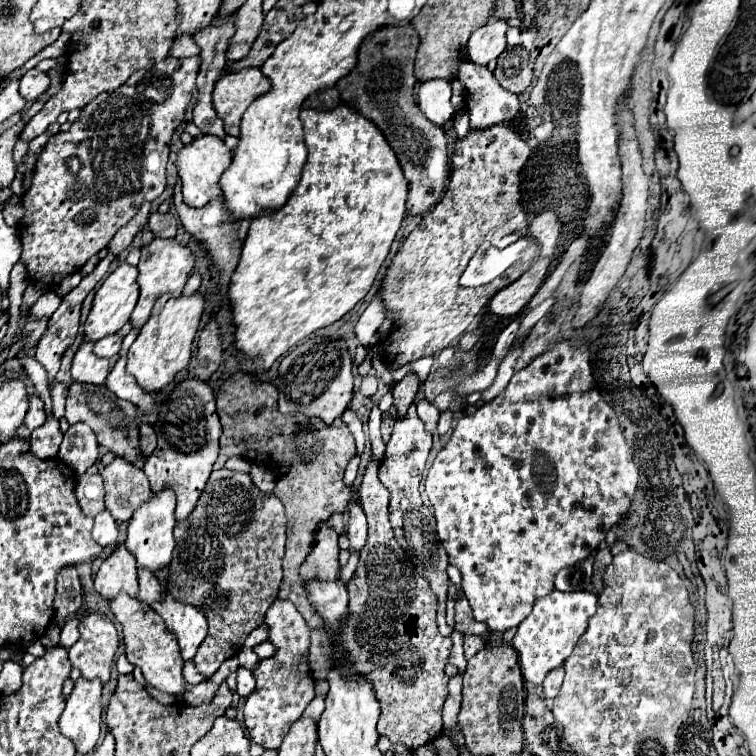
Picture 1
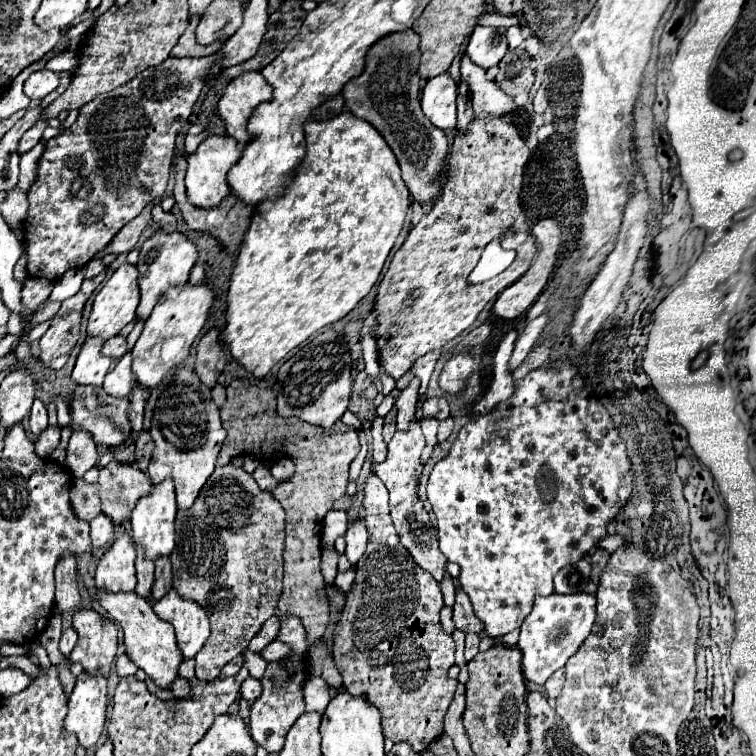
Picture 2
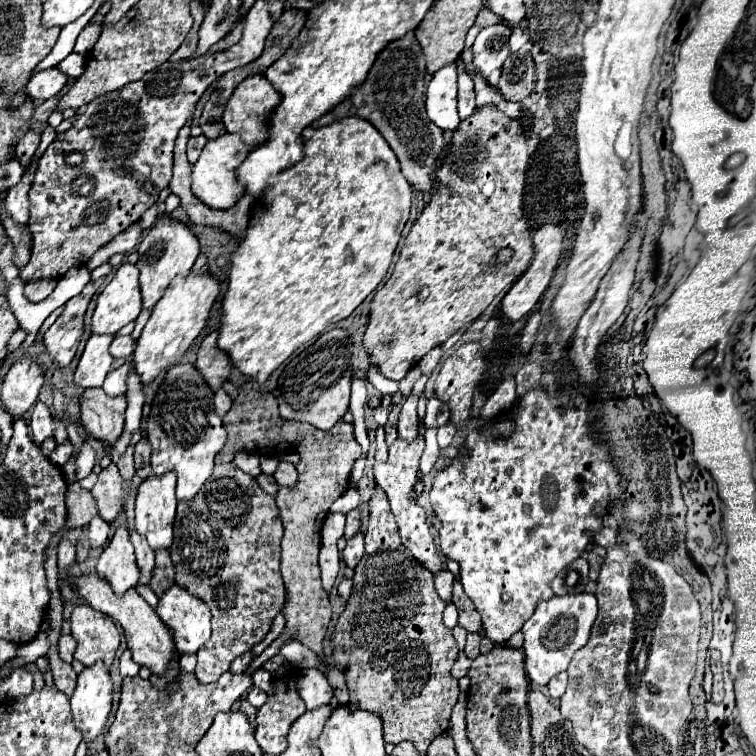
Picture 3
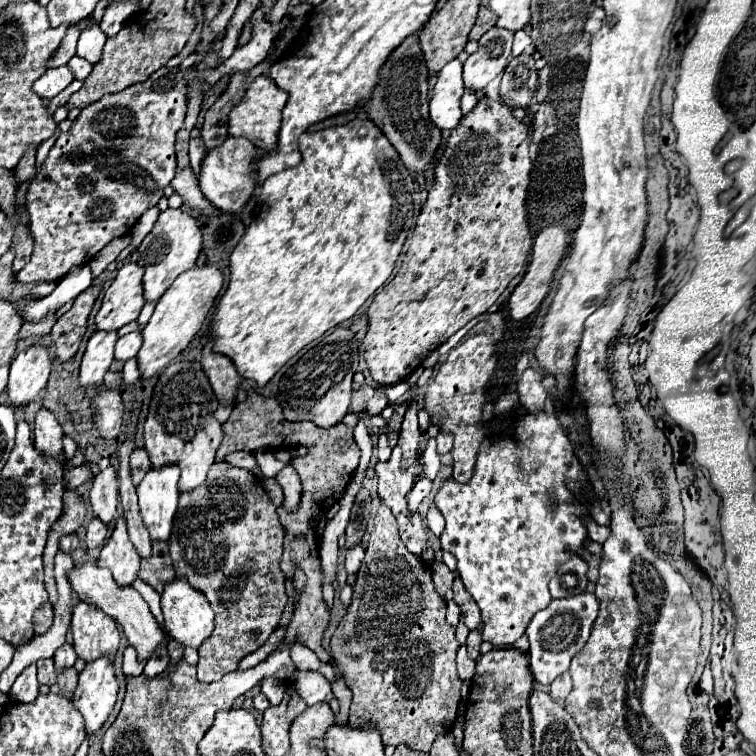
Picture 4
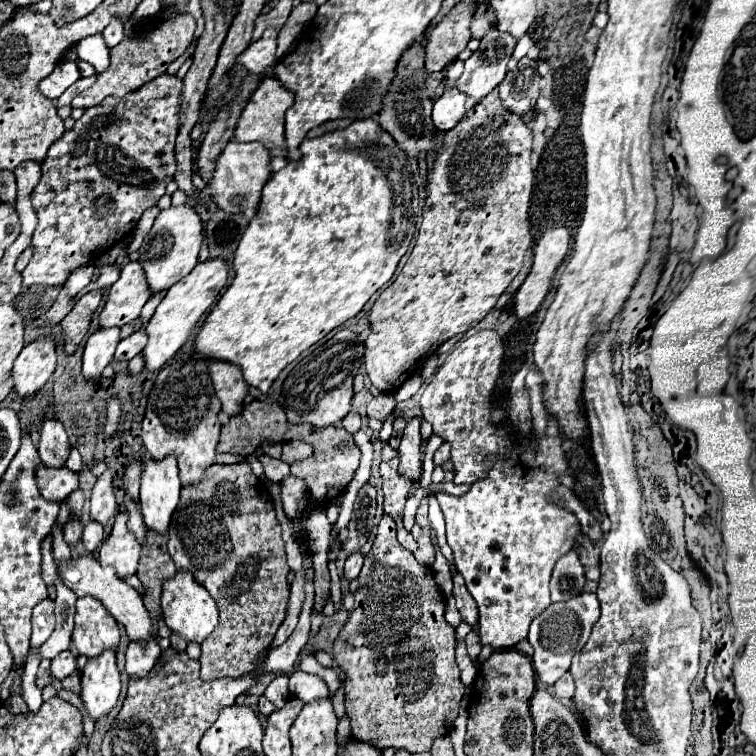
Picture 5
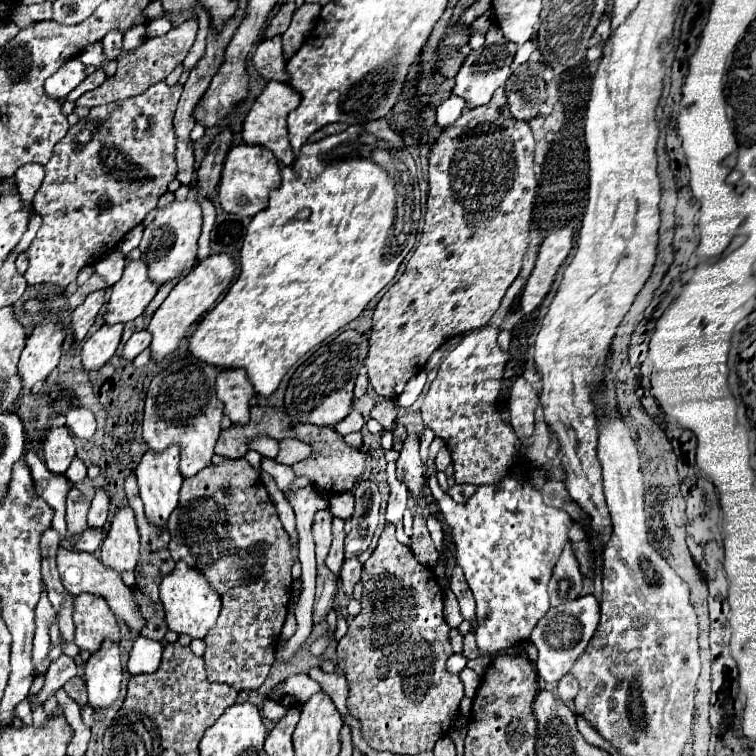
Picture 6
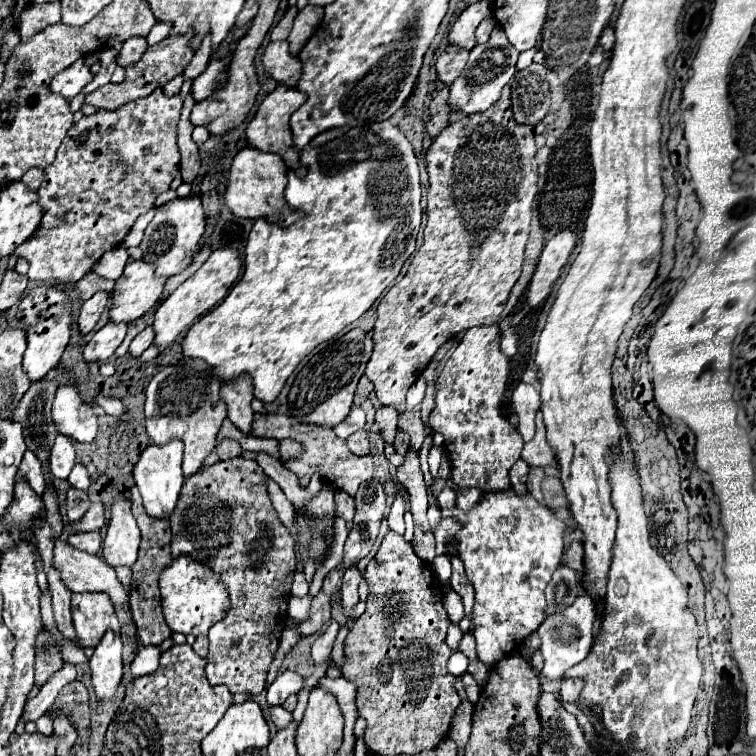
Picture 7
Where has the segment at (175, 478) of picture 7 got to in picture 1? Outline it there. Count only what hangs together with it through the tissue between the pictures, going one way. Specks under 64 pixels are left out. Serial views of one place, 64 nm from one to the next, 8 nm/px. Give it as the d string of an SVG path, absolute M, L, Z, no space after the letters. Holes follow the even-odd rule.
M162 490L160 494L152 496L146 504L142 504L130 524L128 524L128 538L126 538L126 548L134 554L136 564L148 572L158 572L160 568L168 568L172 562L172 552L174 552L174 508L176 508L176 498L172 490Z

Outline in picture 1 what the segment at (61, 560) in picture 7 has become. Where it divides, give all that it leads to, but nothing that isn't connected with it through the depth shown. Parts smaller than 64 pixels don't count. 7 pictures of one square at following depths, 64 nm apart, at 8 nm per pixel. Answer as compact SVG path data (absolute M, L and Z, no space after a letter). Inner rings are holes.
M120 592L114 600L110 600L110 608L116 616L116 620L124 628L124 644L126 644L126 658L138 666L150 686L154 686L160 692L172 694L172 696L182 696L186 692L186 678L182 674L182 658L178 652L178 644L172 636L172 632L166 630L162 618L144 604L140 604L136 598L128 596L126 592Z

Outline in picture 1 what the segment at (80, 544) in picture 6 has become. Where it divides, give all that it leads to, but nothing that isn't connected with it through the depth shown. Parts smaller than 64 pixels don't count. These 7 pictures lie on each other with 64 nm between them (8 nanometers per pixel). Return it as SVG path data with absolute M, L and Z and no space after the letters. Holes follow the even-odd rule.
M102 510L94 518L94 528L92 528L92 538L100 546L114 546L118 540L118 524L112 520L112 514L108 510Z

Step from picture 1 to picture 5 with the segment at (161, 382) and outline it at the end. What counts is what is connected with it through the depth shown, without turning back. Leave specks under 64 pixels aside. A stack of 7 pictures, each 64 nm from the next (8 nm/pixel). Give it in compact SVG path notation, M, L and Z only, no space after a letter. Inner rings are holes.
M214 258L214 260L198 262L196 268L188 276L178 280L166 292L166 296L162 298L162 302L158 304L154 316L150 318L150 322L146 326L148 344L142 352L142 356L144 356L144 366L148 372L158 372L184 346L190 332L196 328L198 320L206 314L206 310L212 308L212 304L216 302L216 296L226 286L226 282L228 282L226 262L220 258Z

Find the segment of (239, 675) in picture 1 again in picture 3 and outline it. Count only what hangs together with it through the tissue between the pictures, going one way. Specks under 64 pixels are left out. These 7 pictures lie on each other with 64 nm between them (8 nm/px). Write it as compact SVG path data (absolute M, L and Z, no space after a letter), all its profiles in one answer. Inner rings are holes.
M254 686L254 688L250 688L250 690L248 690L246 700L248 700L254 708L260 708L260 706L266 702L266 692L262 692L258 686Z

